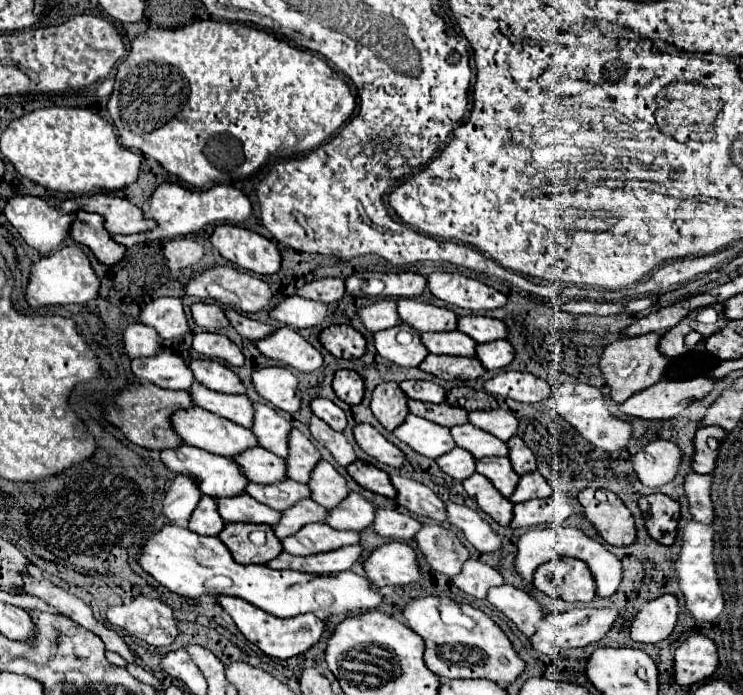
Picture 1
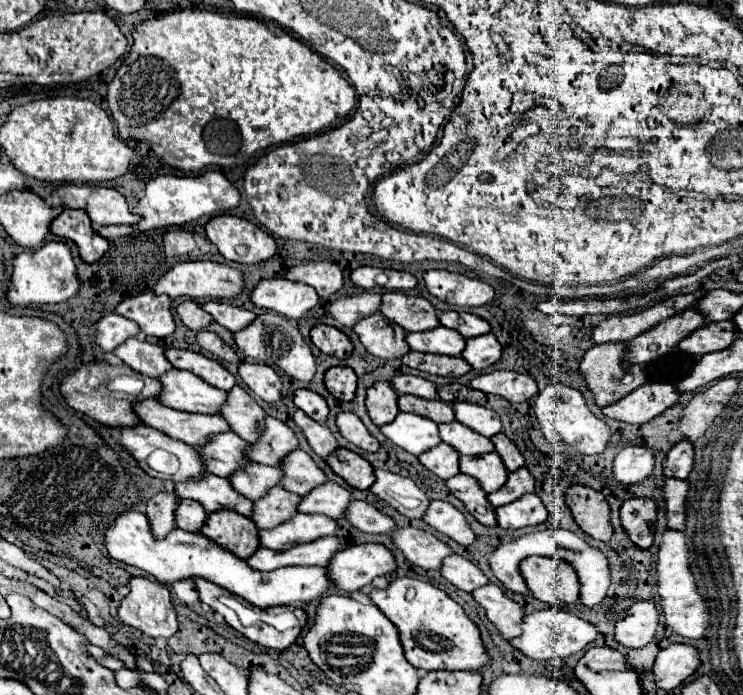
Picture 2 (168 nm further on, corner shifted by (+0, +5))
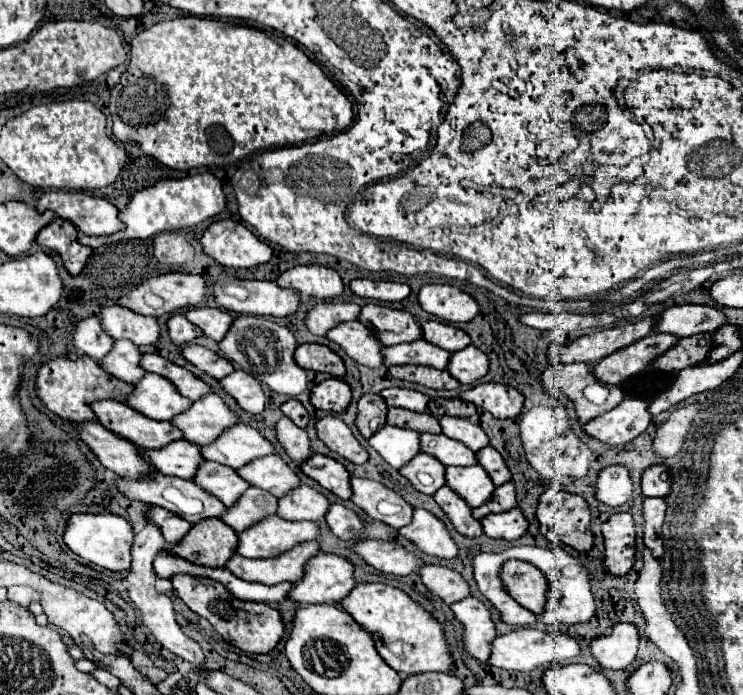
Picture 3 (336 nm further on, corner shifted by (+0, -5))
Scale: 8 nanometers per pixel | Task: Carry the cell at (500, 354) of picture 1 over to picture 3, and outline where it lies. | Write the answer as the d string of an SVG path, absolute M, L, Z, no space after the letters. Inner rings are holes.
M473 345L451 353L451 359L447 363L447 371L461 385L469 385L481 379L483 375L487 375L487 369L489 369L489 363L485 363L485 355L481 355L481 351L477 351Z

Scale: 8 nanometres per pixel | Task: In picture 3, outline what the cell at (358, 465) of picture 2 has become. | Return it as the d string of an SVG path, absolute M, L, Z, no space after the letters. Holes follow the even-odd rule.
M311 455L305 463L301 463L301 471L307 477L315 479L327 491L335 493L339 499L349 499L351 497L349 473L335 459L325 457L325 455Z

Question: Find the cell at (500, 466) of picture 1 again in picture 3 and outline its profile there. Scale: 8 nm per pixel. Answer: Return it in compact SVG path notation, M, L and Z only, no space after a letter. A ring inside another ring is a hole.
M481 465L471 467L445 467L445 485L451 487L469 507L479 507L489 499L495 485L481 471Z

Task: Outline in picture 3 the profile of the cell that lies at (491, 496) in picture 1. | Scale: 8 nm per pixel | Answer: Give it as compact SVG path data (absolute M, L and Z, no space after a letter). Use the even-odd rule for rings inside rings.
M439 487L439 491L433 493L433 499L453 523L453 529L457 533L465 537L479 537L483 533L481 523L471 515L471 507L467 507L467 503L459 495L453 495L449 487Z

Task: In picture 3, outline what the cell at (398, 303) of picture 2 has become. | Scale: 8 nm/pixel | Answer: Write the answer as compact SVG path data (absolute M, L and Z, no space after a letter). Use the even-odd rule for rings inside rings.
M365 305L357 317L363 325L371 327L381 345L397 345L411 343L421 339L421 329L415 317L407 311L389 309L383 305Z

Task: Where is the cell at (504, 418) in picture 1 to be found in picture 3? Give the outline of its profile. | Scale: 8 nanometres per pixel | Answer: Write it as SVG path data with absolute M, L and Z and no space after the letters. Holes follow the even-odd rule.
M441 417L441 433L465 443L471 451L479 451L481 447L489 445L489 439L485 435L485 431L481 431L481 427L477 427L475 423L469 423L469 419L461 419L461 417Z

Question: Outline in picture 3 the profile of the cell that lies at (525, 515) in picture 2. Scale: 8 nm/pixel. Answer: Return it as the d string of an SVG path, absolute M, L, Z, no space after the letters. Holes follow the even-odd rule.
M515 507L515 509L503 511L503 513L487 515L485 519L481 519L481 527L487 537L515 541L527 531L527 521L521 515L521 511Z

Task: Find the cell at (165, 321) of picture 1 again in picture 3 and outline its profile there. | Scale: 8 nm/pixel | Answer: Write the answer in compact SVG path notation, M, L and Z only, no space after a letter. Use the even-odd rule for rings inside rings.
M109 305L101 309L101 327L113 339L129 339L137 347L153 345L159 339L159 323L155 317L141 317L123 307Z

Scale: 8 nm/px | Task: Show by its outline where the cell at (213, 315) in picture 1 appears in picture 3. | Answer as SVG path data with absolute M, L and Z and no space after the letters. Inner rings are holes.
M177 313L167 321L167 331L169 331L169 339L175 345L183 345L183 343L191 343L195 337L201 335L199 327L193 327L193 323L189 323L185 319L185 315Z

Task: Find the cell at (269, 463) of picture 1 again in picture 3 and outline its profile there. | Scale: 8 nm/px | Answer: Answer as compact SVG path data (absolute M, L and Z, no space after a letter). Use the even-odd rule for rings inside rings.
M183 439L173 441L161 449L141 449L141 457L153 465L163 475L175 475L181 479L193 479L195 469L201 459L201 447L193 443L185 443Z

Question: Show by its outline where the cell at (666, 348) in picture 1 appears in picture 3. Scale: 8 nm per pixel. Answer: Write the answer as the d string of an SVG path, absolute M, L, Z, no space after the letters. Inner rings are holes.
M651 333L639 343L633 343L621 351L615 351L613 355L601 359L593 367L593 375L603 385L619 385L625 379L639 375L645 367L649 367L665 349L677 343L677 337L673 335L661 335Z

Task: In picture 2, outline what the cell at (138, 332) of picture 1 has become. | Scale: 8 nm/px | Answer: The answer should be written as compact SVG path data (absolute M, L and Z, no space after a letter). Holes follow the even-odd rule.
M109 313L97 323L97 345L105 351L115 351L129 337L137 337L139 331L141 329L135 321L129 321L117 313Z

